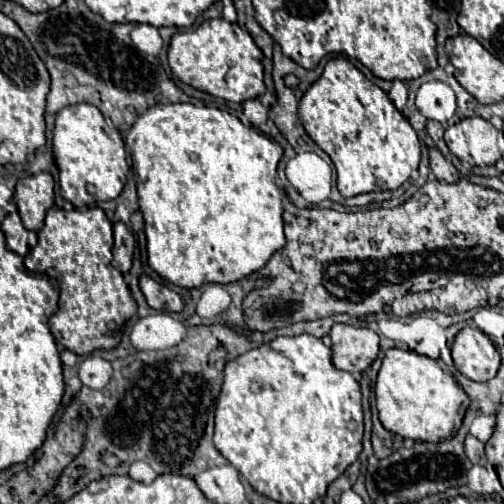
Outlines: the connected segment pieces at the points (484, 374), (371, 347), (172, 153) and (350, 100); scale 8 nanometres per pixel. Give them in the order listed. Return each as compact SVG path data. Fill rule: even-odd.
M462 328L452 344L452 360L460 374L474 382L488 382L500 368L500 354L478 328Z
M334 324L332 338L332 364L346 372L364 372L370 368L378 354L378 334L370 328L356 328L348 324Z
M158 104L146 110L136 118L132 124L128 136L126 136L126 148L130 148L132 170L136 176L136 188L138 188L138 204L140 212L144 216L144 232L146 232L146 248L148 248L148 264L168 282L182 286L182 288L200 288L206 282L214 284L230 284L240 278L246 278L248 274L260 270L266 266L270 256L286 246L284 230L282 230L282 192L276 186L276 166L282 158L282 146L266 138L264 134L244 126L236 116L230 112L218 110L218 108L198 108L194 104Z
M346 58L328 60L322 76L304 92L298 116L308 136L334 162L338 192L344 198L374 190L396 190L418 168L420 142L414 128L396 110L388 94Z

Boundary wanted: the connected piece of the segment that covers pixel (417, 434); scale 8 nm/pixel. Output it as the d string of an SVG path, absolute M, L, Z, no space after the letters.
M400 348L386 350L382 368L376 378L374 394L378 418L386 430L402 438L434 444L454 436L470 404L466 392L456 384L452 374L440 366L438 360Z

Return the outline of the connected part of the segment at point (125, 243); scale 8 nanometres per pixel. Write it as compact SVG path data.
M116 222L114 224L114 258L112 258L112 264L122 272L126 274L132 266L132 252L134 252L134 236L132 232L126 228L124 222Z

